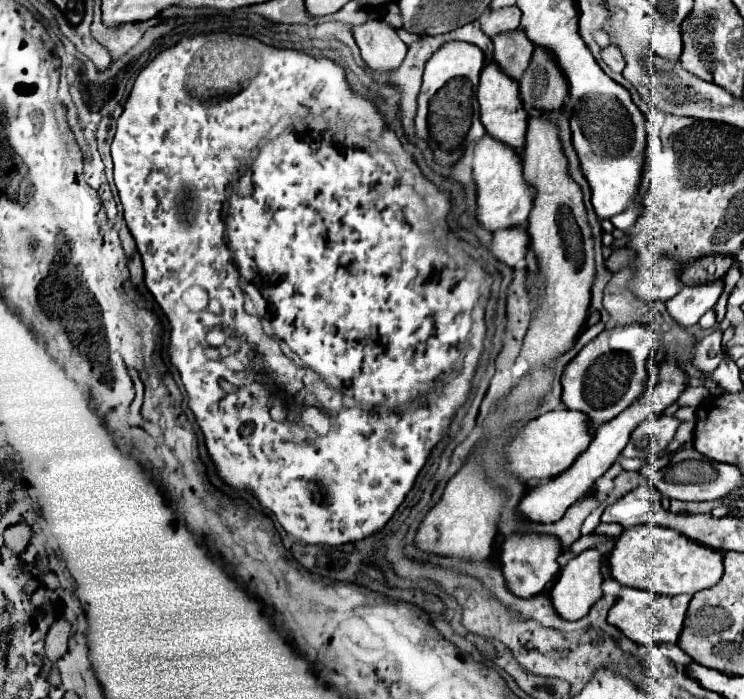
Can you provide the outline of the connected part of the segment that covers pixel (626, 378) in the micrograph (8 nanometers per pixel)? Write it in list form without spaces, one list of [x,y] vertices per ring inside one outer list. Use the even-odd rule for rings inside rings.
[[[627,324],[603,330],[563,370],[563,404],[585,412],[595,424],[621,414],[647,388],[647,360],[659,348],[659,336],[647,324]]]

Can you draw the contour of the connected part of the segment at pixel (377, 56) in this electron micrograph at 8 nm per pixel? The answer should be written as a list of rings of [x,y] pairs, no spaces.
[[[367,20],[353,30],[363,60],[373,70],[395,70],[407,52],[395,26],[385,20]]]

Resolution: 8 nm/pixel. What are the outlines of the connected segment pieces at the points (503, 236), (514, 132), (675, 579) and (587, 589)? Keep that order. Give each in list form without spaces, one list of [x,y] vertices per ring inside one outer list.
[[[525,222],[521,226],[511,226],[507,230],[495,232],[491,250],[501,262],[509,266],[517,266],[517,262],[525,260],[529,244],[531,244],[531,238],[527,232],[527,222]]]
[[[491,62],[481,70],[477,100],[481,106],[481,122],[487,134],[513,146],[515,150],[523,150],[523,134],[527,130],[527,112],[523,108],[523,100],[521,100],[521,92],[517,84],[519,82],[515,82],[513,78],[507,78],[507,74],[503,74],[503,70],[499,70],[495,62]]]
[[[641,524],[623,530],[613,552],[609,554],[609,568],[617,582],[629,588],[651,590],[661,596],[675,594],[697,594],[701,590],[713,588],[723,576],[723,554],[719,550],[707,550],[675,530],[667,530],[655,524]]]
[[[589,548],[585,552],[581,552],[579,556],[571,558],[567,562],[565,568],[561,568],[553,588],[551,588],[551,598],[553,598],[553,606],[555,610],[567,618],[567,620],[579,620],[583,618],[589,608],[601,598],[601,584],[603,584],[603,574],[601,574],[601,564],[603,564],[603,552],[599,552],[597,548]]]

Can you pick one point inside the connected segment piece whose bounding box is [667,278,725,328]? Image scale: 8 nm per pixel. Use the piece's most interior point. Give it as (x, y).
(692, 302)

